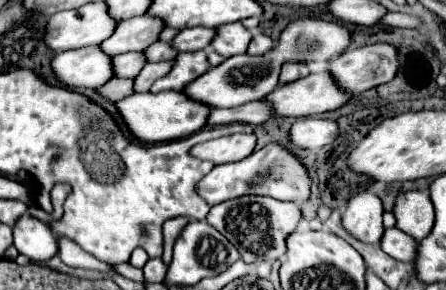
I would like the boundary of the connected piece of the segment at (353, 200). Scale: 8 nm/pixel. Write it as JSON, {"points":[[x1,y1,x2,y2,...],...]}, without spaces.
{"points":[[358,191,348,199,342,211,342,225,356,239,378,245,384,235,382,213,382,201,374,193]]}

